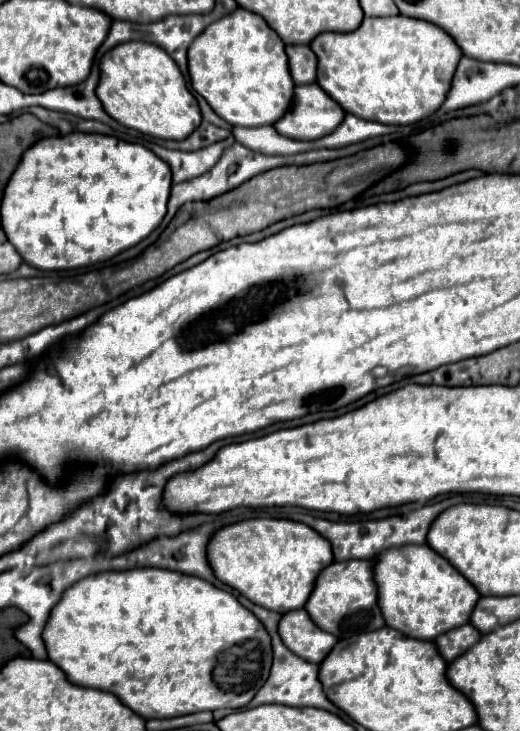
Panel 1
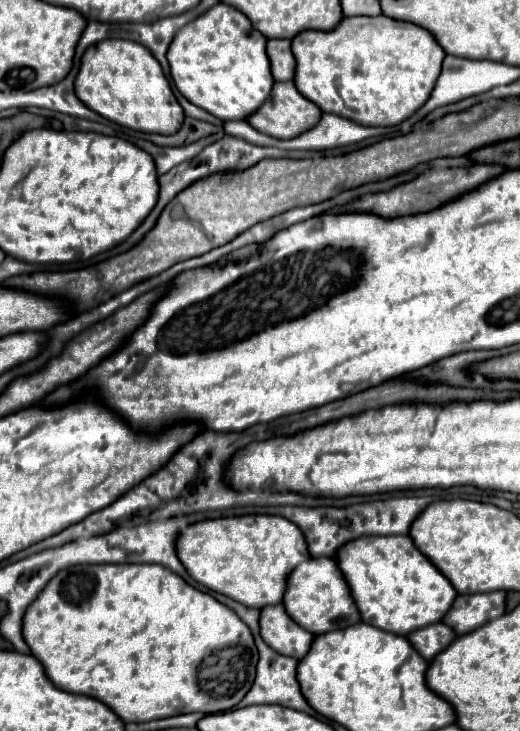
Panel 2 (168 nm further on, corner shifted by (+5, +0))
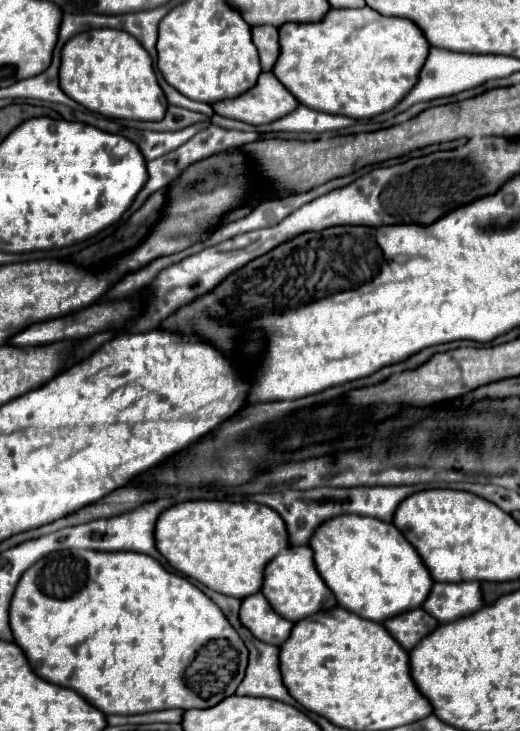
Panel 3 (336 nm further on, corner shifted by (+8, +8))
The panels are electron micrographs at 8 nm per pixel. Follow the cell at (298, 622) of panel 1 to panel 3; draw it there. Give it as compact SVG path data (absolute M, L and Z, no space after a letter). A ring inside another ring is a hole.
M262 592L242 600L240 620L258 640L272 646L284 644L290 638L290 632L294 628L290 620L282 618L278 612L272 610L272 606L268 604Z

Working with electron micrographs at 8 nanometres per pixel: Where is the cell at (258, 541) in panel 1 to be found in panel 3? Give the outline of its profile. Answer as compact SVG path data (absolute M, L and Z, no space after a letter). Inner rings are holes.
M194 500L194 502L182 502L166 512L160 514L154 530L156 548L160 554L170 562L172 568L184 572L186 576L202 582L204 586L244 600L244 596L252 596L254 592L260 592L264 586L264 568L272 560L272 556L278 556L282 550L286 550L288 544L288 530L284 528L284 522L280 520L280 514L268 506L260 506L256 502L228 502L228 500Z

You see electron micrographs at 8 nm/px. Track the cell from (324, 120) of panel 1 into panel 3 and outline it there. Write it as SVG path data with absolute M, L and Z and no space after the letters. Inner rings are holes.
M262 72L258 84L244 92L244 96L238 96L236 100L224 100L212 108L220 116L260 126L288 116L288 112L294 112L298 106L300 102L272 72Z

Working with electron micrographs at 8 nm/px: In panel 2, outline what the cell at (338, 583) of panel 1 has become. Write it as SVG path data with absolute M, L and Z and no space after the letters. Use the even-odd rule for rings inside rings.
M311 558L301 562L289 576L287 576L287 590L283 594L283 606L293 622L305 628L311 634L323 634L331 630L349 628L361 622L359 610L349 594L347 582L337 568L333 558Z

